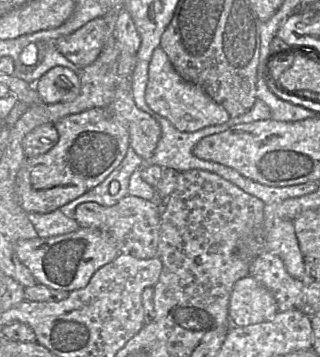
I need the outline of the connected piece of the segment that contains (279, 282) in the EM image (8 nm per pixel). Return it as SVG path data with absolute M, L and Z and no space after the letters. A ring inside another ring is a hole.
M263 250L251 261L249 276L273 294L279 312L303 310L303 284L287 272L284 262L278 256Z

